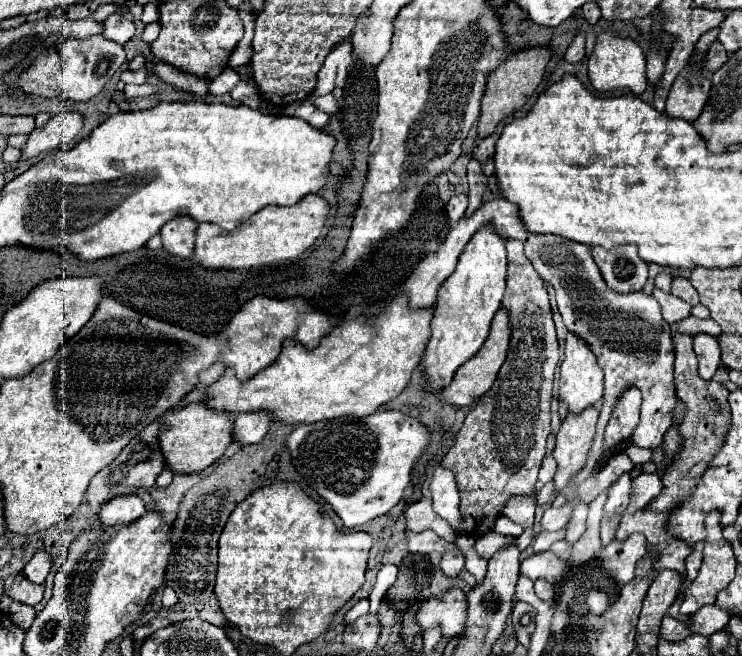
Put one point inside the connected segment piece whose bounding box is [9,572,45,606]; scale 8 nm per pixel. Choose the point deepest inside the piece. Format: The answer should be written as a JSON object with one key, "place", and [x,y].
{"place":[23,591]}

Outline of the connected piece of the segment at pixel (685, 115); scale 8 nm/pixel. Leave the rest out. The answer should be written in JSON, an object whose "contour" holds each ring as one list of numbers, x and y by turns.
{"contour":[[683,70,669,92,665,114,669,118,683,118,687,122,695,122,709,100,709,88,709,78,699,76,691,70]]}

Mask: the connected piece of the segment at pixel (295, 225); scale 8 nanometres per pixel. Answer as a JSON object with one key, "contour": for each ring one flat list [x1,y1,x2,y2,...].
{"contour":[[307,194,293,206,269,206,255,212,247,222,227,232,215,224,203,222,197,226,193,258,207,270,247,270,255,266,269,266,275,262,299,258,321,234,327,216,327,202,317,194]]}

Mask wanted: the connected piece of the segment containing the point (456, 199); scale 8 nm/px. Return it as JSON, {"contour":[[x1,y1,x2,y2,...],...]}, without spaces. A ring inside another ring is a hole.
{"contour":[[457,194,457,196,453,196,453,198,449,200,449,204,447,204,447,216,449,216,449,220,451,220,453,224,463,218,465,210,467,210,467,194]]}

